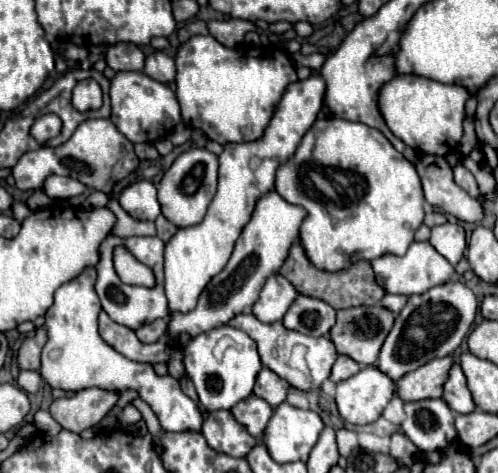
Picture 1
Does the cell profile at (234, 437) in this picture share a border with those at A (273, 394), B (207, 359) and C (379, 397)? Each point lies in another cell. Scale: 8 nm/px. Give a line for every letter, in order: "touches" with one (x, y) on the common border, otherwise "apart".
A: apart
B: touches (218, 409)
C: apart

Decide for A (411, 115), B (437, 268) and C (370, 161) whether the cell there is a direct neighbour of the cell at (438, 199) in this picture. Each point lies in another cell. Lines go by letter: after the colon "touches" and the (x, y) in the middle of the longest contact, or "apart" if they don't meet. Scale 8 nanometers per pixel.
A: touches (433, 155)
B: apart
C: touches (421, 184)

